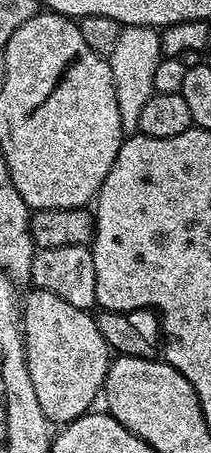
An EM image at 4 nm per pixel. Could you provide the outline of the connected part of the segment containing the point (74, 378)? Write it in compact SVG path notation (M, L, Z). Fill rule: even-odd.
M30 290L20 305L28 373L37 401L51 425L71 424L95 407L94 399L99 399L106 387L112 359L110 343L100 334L97 319L87 309L71 306L64 298L48 294L48 290Z

